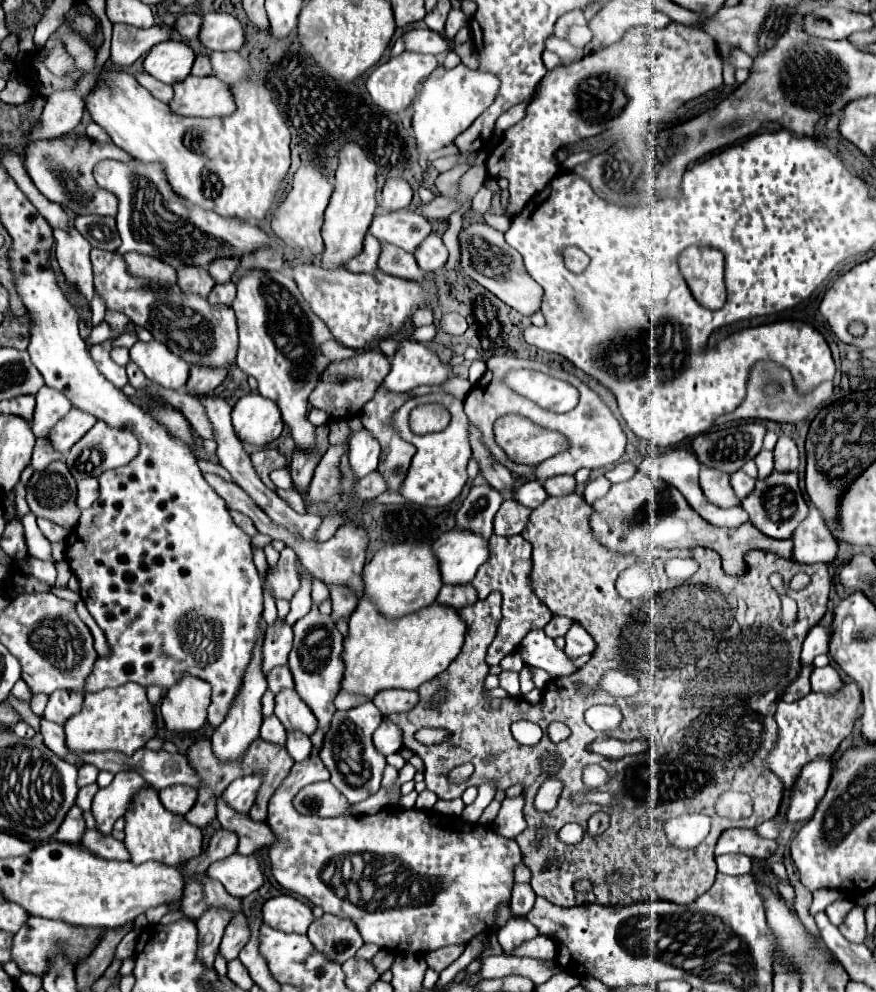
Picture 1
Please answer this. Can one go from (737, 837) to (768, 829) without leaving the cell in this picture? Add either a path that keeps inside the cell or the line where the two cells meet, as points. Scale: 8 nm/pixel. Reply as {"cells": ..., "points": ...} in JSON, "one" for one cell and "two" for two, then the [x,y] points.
{"cells":"two","points":[[753,829],[753,831],[756,834],[758,834],[758,837],[760,838],[778,840]]}

